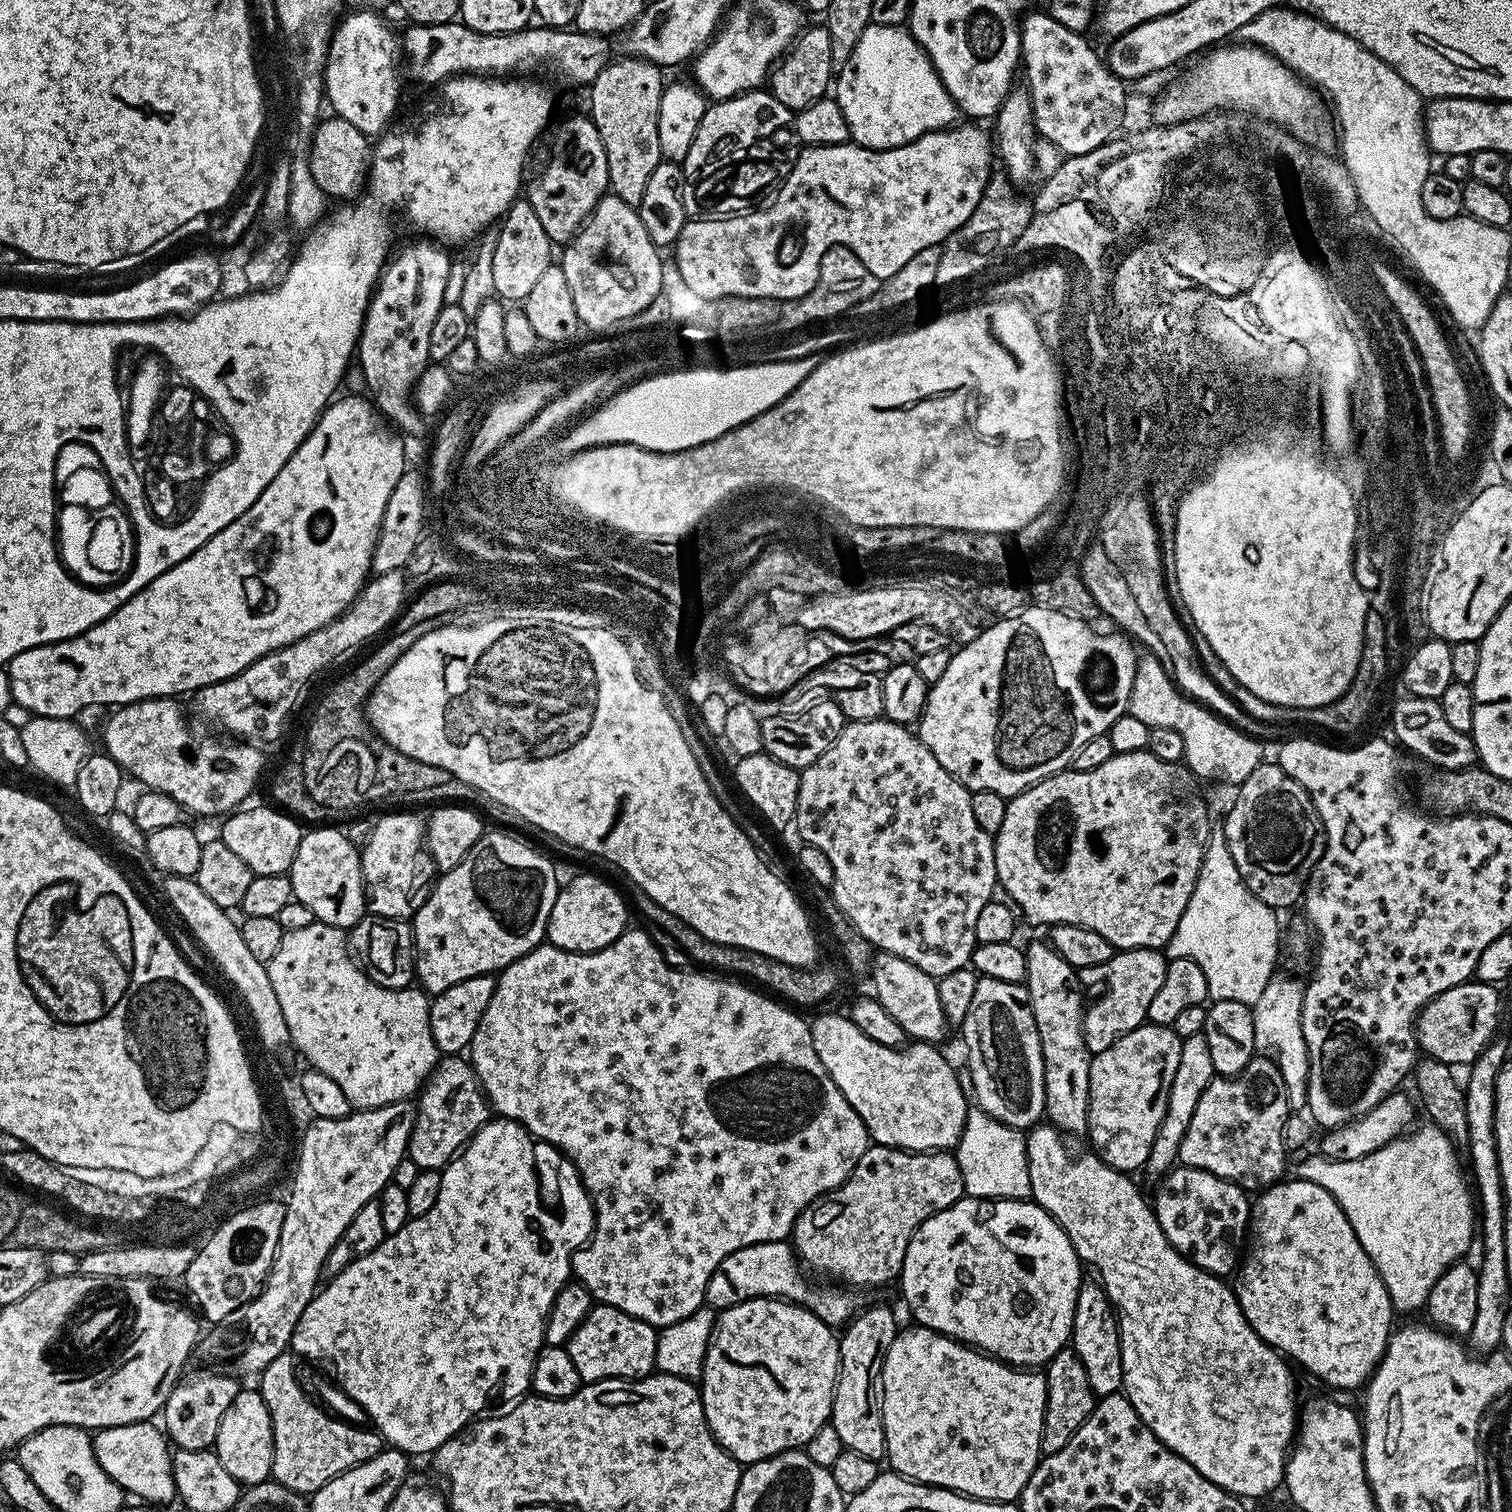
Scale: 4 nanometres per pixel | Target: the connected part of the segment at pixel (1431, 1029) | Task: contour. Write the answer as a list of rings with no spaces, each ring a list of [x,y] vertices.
[[[1471,980],[1436,995],[1416,1019],[1417,1047],[1430,1058],[1449,1066],[1470,1066],[1497,1035],[1500,1018],[1499,989]]]

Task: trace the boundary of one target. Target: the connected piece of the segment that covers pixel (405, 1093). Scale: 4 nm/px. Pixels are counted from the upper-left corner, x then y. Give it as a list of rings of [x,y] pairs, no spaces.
[[[319,922],[303,930],[286,932],[282,946],[278,946],[278,954],[267,960],[266,965],[295,1051],[304,1060],[308,1059],[315,1071],[334,1078],[353,1106],[393,1104],[419,1093],[438,1063],[436,1043],[430,1034],[430,1000],[419,987],[378,986],[354,959],[345,929]]]

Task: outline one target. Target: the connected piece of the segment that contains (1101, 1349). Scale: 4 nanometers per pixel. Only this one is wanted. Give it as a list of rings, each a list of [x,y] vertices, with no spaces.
[[[1081,1283],[1078,1302],[1074,1306],[1074,1322],[1070,1347],[1082,1358],[1086,1378],[1090,1378],[1092,1392],[1097,1398],[1121,1391],[1123,1382],[1122,1354],[1120,1353],[1117,1312],[1099,1283]]]

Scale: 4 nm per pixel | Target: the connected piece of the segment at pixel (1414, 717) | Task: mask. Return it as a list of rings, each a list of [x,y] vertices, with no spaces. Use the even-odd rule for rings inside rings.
[[[1407,694],[1401,695],[1401,697],[1401,700],[1392,708],[1392,732],[1397,736],[1395,739],[1401,749],[1409,748],[1414,755],[1421,756],[1428,764],[1433,764],[1431,766],[1433,769],[1445,772],[1456,772],[1460,768],[1471,768],[1477,763],[1476,744],[1471,735],[1462,730],[1452,729],[1450,722],[1446,722],[1446,718],[1442,718],[1442,706],[1439,699],[1431,700],[1425,696],[1409,696]]]

